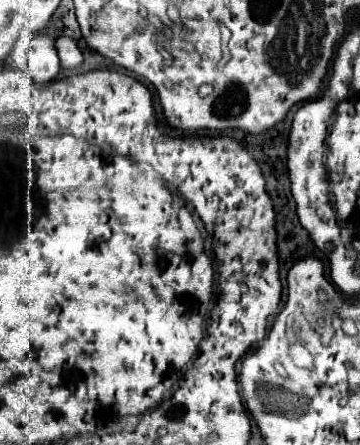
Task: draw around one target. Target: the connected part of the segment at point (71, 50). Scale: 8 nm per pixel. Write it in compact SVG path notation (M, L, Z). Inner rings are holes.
M69 36L57 38L57 54L61 60L61 68L77 68L83 62L83 54L77 42Z

